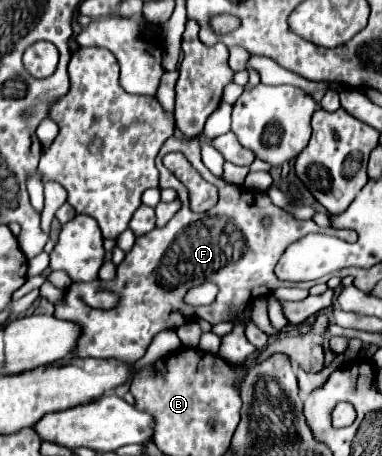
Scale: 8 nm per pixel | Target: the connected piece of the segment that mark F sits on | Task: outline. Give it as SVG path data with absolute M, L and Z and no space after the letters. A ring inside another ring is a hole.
M170 137L158 157L156 167L160 171L162 187L174 187L178 191L178 199L182 201L182 209L168 221L166 227L152 229L150 233L136 237L136 243L126 259L118 265L118 273L114 281L96 281L96 287L104 291L112 291L120 295L120 301L112 309L94 309L88 307L80 295L78 285L70 285L66 301L54 309L54 317L62 321L72 321L82 329L82 337L78 337L78 349L74 349L74 357L94 357L94 359L108 359L114 357L118 361L134 363L138 361L152 337L164 329L178 329L180 325L188 323L194 315L200 315L210 325L220 321L228 321L230 313L236 315L248 301L254 299L254 291L260 289L260 297L272 293L278 287L299 287L309 290L314 285L327 281L332 277L325 275L323 279L293 283L278 281L274 277L274 265L278 257L282 257L282 249L290 245L290 241L298 241L306 233L330 233L330 229L318 227L314 221L298 221L284 213L280 207L272 205L272 201L260 191L246 191L244 187L236 187L226 183L224 179L214 177L208 167L200 159L200 139L178 139ZM170 151L180 151L186 159L200 171L205 180L210 180L220 191L220 201L212 211L194 213L188 207L187 188L174 177L164 165L162 157ZM262 219L272 219L270 227L262 225ZM204 281L212 281L218 285L218 297L214 303L206 307L190 307L182 301L184 293L200 285Z

